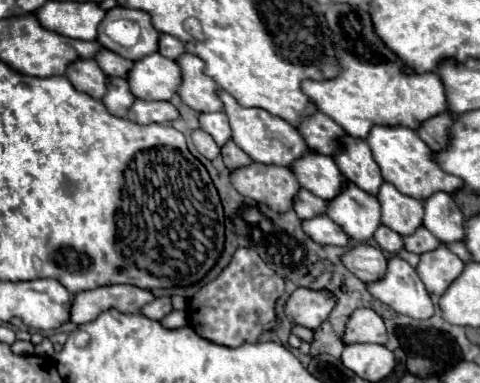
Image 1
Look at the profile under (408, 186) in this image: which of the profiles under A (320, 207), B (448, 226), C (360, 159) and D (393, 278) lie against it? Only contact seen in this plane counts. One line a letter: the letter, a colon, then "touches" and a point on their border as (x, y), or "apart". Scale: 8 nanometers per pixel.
A: apart
B: touches (436, 192)
C: touches (375, 160)
D: apart

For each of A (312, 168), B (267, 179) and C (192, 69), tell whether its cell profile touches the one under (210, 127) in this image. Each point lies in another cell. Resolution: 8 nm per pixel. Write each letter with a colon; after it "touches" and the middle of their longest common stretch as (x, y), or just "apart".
A: apart
B: apart
C: touches (212, 112)

